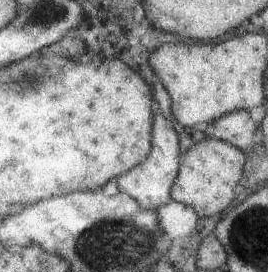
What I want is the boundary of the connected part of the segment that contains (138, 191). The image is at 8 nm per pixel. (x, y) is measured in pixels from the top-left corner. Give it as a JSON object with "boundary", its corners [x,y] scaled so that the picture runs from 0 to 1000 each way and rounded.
{"boundary":[[[582,423],[567,445],[567,489],[560,489],[560,548],[515,607],[470,621],[429,651],[440,706],[470,710],[507,739],[522,768],[590,768],[631,732],[631,702],[649,654],[657,651],[664,614],[672,614],[672,570],[664,500],[638,452],[627,452],[619,430]]]}

